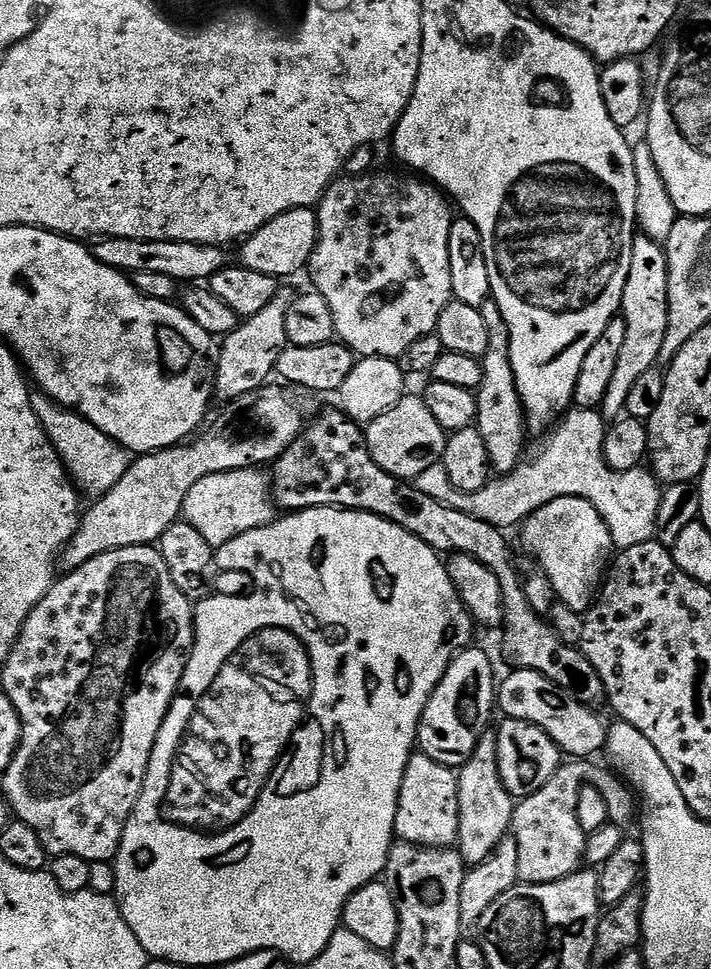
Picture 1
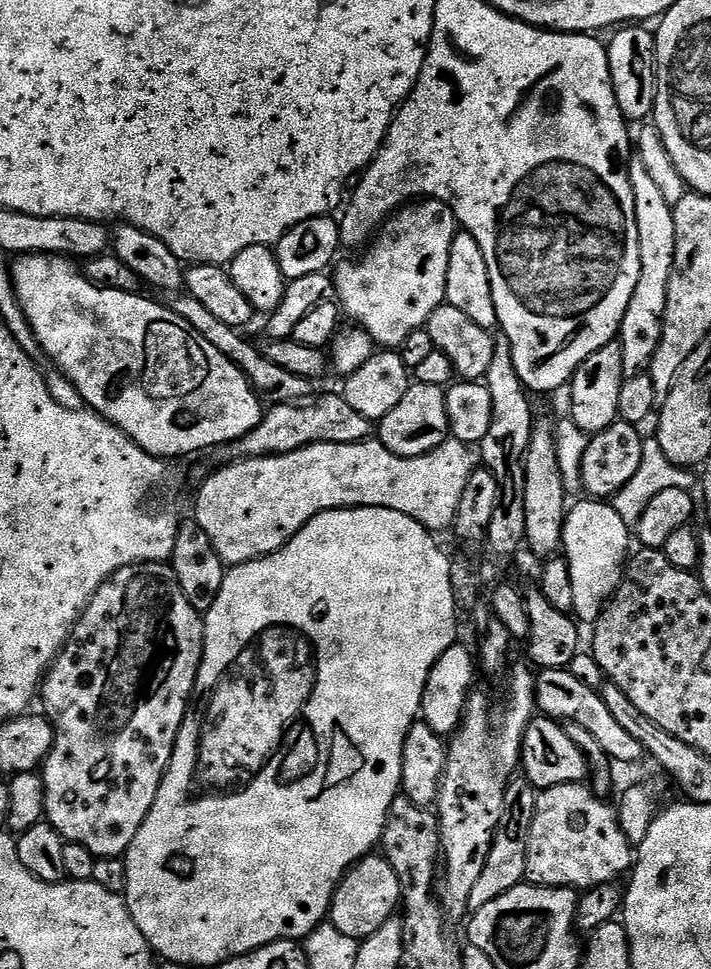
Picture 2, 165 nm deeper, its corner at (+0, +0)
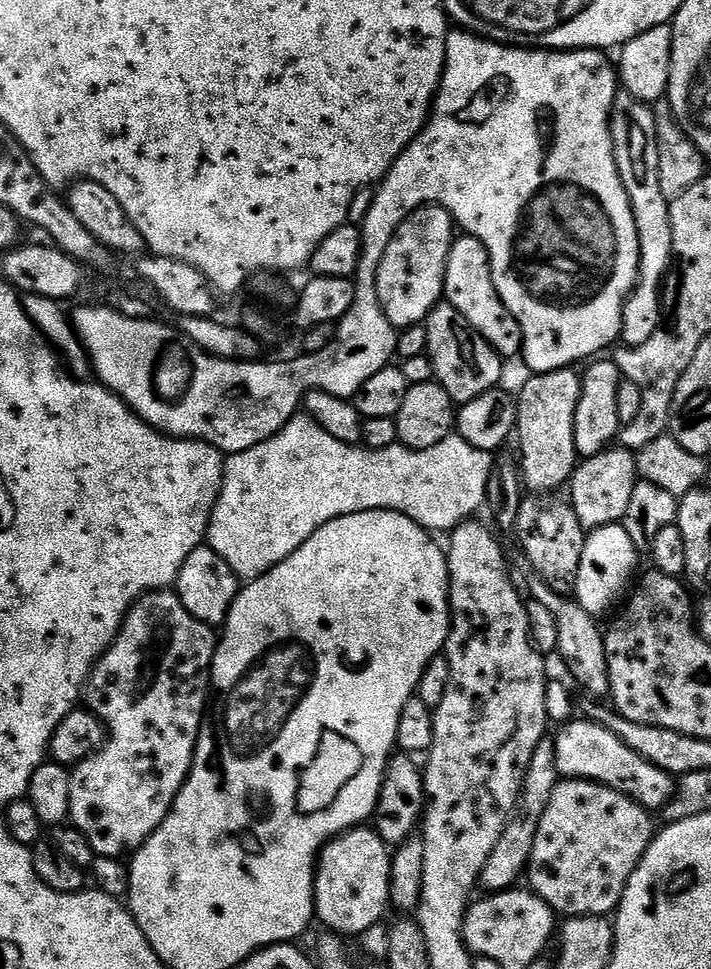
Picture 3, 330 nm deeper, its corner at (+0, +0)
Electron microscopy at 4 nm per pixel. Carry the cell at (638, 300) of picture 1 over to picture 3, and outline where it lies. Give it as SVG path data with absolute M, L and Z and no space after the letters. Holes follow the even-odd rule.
M623 90L617 91L616 101L612 103L612 145L616 155L618 174L622 178L622 186L630 198L630 206L634 214L634 222L640 239L640 277L636 279L636 287L624 302L622 314L622 330L620 335L625 345L641 344L658 330L662 323L662 285L666 280L672 259L672 231L670 230L670 198L662 194L662 178L660 177L660 143L656 140L656 113L645 101L634 94Z

